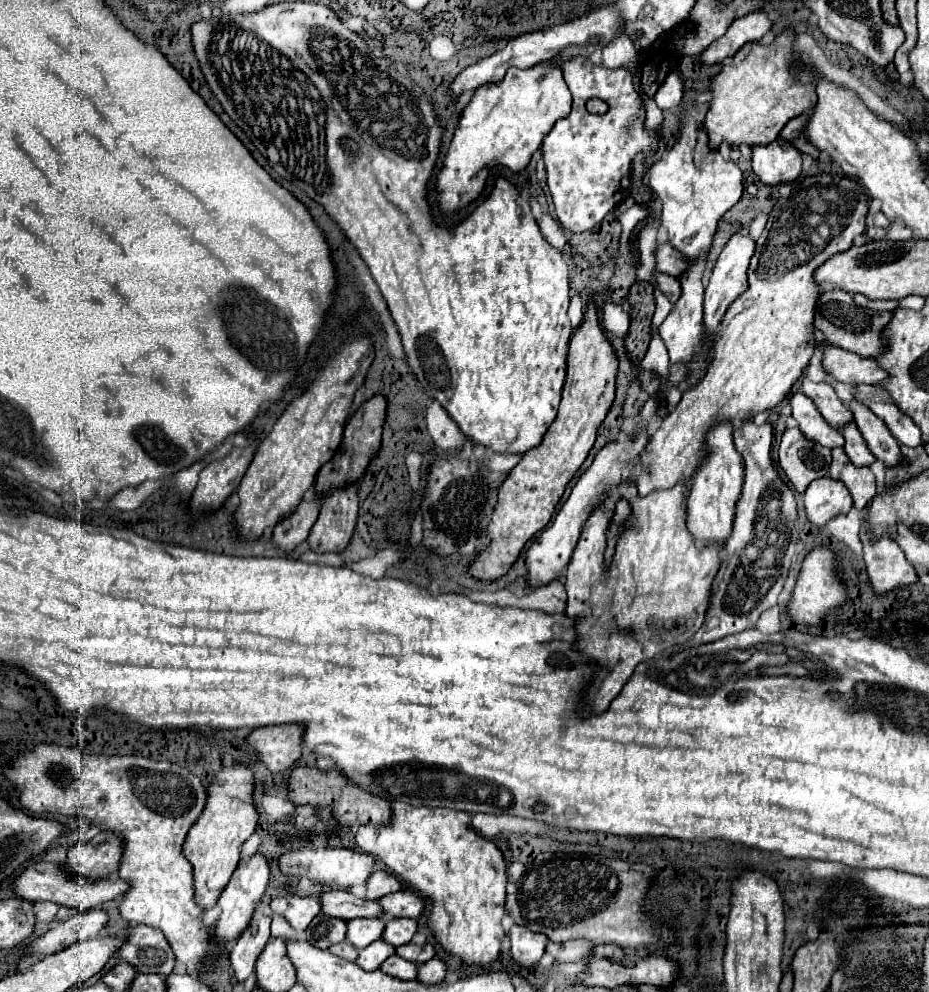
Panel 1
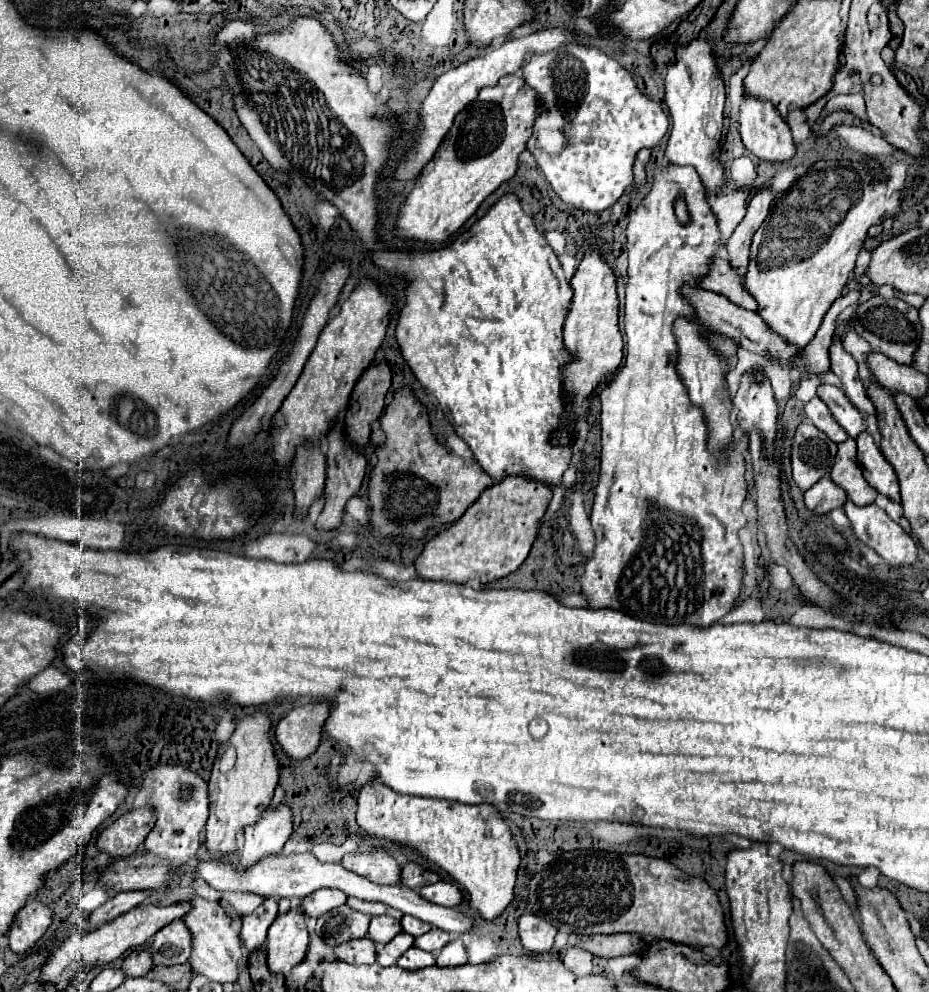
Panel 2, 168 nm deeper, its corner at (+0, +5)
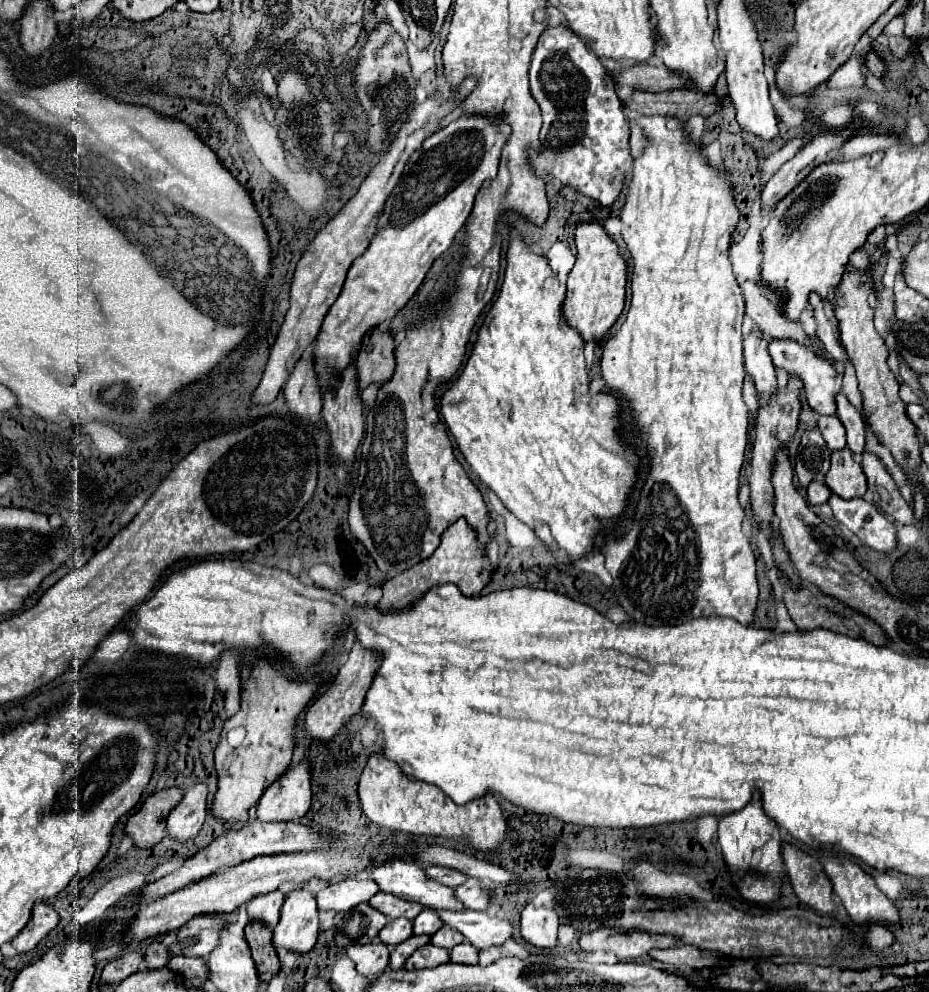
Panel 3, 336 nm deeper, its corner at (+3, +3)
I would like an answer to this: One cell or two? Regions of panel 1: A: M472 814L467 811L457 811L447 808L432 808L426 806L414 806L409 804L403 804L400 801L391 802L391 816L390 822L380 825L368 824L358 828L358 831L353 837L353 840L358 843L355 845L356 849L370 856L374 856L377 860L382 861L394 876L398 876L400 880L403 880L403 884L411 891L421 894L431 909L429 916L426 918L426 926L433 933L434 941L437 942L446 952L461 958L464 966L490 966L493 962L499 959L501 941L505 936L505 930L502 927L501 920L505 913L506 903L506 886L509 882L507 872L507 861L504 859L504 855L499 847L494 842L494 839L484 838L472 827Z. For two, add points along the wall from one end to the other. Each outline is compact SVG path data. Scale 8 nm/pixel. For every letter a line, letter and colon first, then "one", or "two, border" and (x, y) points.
A: one

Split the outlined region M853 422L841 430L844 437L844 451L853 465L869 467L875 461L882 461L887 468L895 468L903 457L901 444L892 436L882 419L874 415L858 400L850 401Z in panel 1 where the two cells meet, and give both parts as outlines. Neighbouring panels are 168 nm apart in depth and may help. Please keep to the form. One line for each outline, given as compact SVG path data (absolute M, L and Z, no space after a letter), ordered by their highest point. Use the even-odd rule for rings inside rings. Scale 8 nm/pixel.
M852 399L849 408L853 414L853 422L864 436L871 453L878 461L882 461L885 467L895 468L895 465L903 460L901 444L892 436L887 425L858 400Z
M855 422L848 423L845 428L841 430L844 437L844 451L846 451L848 458L853 465L857 467L869 467L877 458L871 453L866 440L862 433L858 430Z

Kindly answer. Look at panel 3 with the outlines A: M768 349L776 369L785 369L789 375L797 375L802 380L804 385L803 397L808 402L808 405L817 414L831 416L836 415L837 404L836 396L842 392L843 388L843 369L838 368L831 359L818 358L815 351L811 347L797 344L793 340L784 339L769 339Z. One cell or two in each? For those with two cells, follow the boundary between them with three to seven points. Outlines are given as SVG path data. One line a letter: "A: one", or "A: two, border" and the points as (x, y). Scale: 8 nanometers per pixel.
A: one

